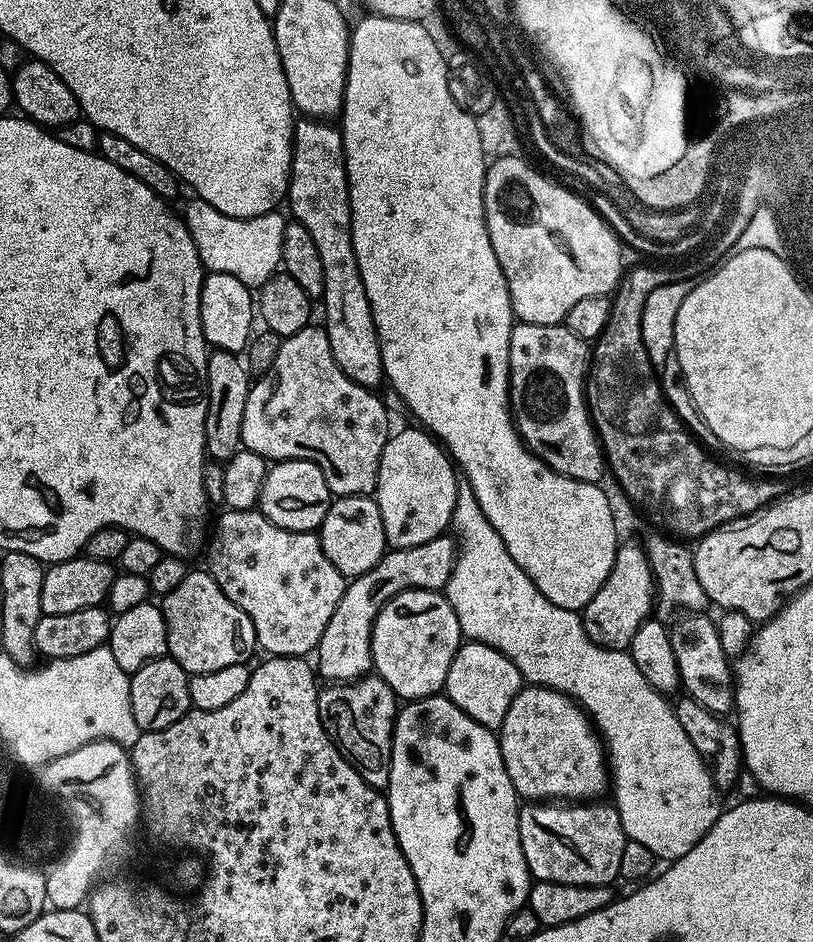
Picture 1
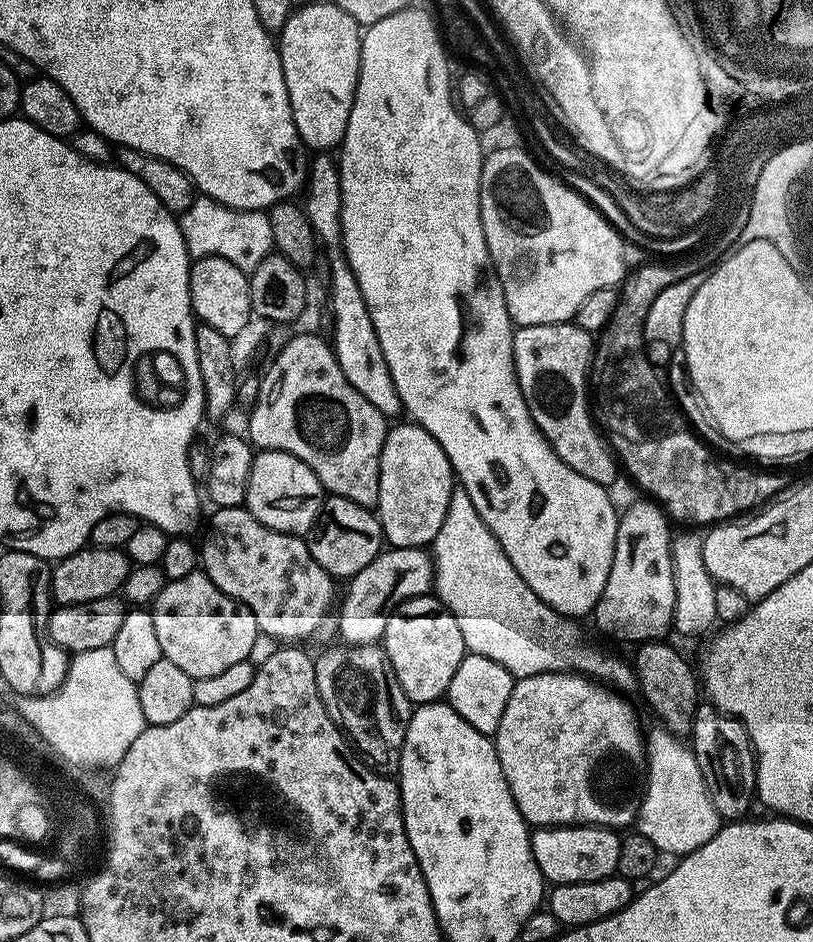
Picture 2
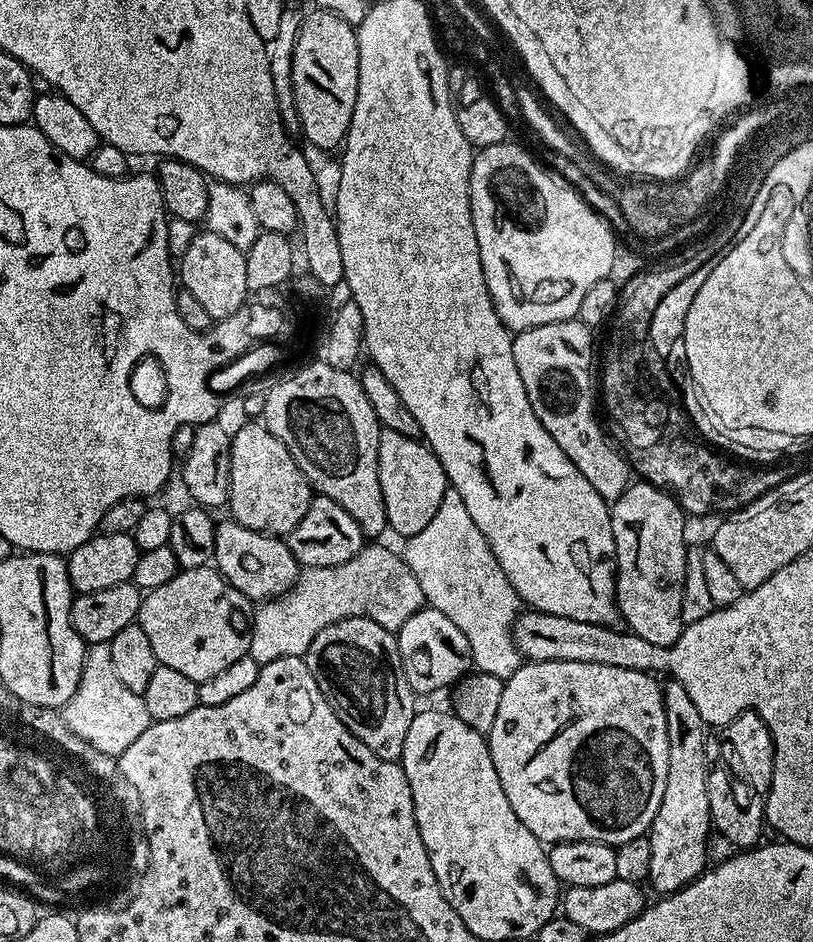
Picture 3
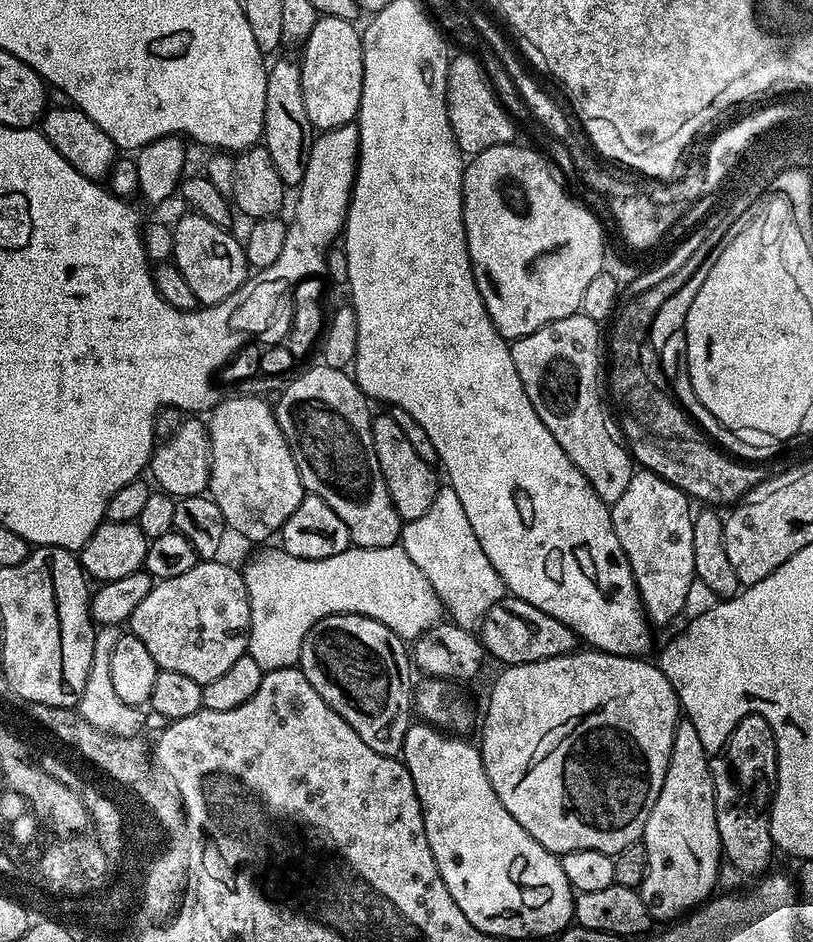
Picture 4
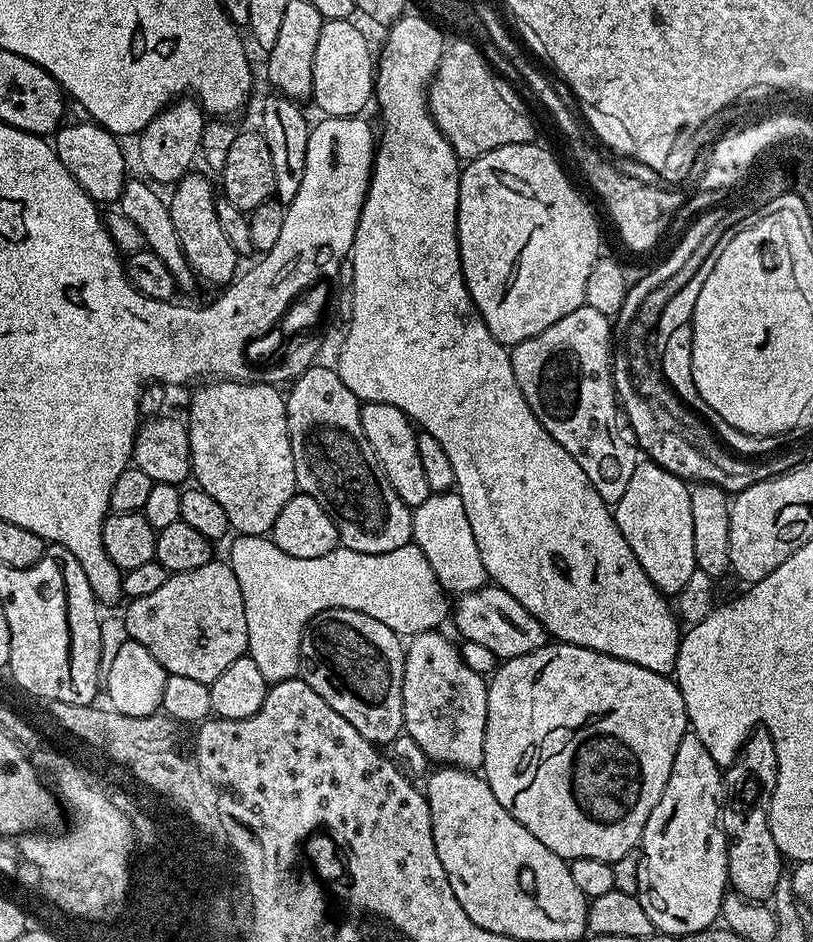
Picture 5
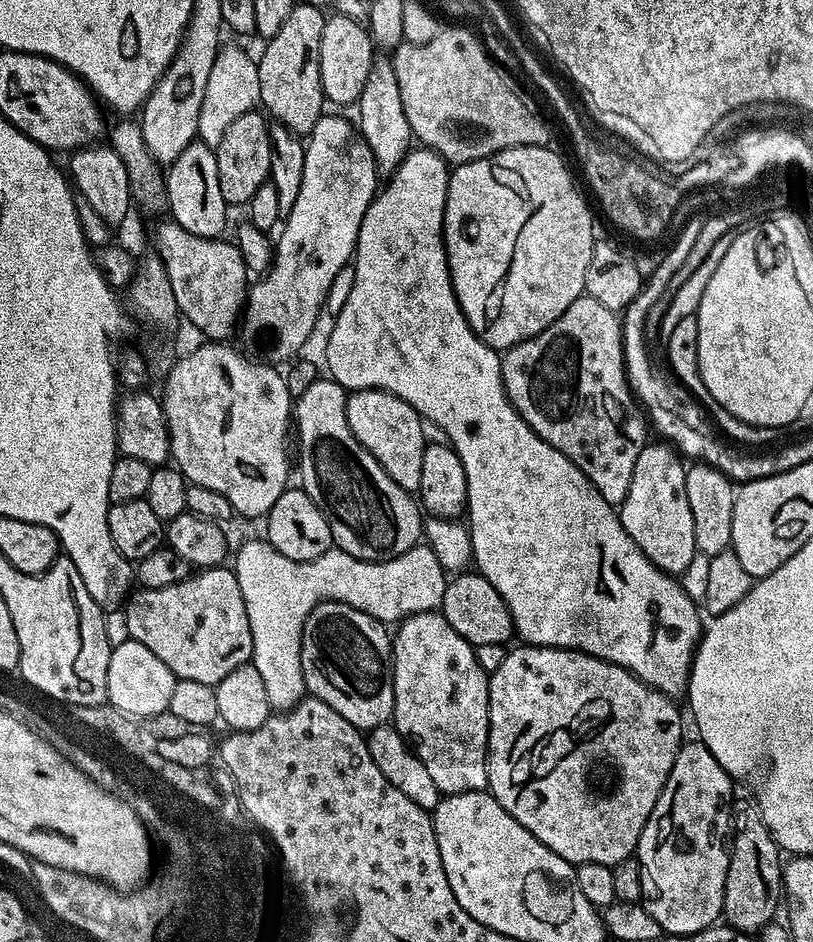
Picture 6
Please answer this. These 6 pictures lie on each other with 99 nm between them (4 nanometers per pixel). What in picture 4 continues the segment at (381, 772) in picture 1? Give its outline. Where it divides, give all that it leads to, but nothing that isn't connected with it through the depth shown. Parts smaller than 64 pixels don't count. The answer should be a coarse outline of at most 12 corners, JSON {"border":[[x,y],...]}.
{"border":[[357,612],[322,618],[298,667],[370,750],[414,720],[409,645]]}

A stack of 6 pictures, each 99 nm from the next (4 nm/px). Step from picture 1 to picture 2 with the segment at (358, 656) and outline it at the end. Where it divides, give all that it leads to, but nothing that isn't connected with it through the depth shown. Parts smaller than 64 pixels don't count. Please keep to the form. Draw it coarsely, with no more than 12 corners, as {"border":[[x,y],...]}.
{"border":[[393,548],[347,581],[345,644],[374,644],[388,615],[434,588],[424,548]]}

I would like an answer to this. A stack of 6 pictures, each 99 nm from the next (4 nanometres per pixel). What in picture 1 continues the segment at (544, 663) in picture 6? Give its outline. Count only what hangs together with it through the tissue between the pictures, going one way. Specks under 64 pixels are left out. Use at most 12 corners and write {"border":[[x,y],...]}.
{"border":[[522,687],[498,739],[525,801],[592,802],[610,769],[588,713]]}

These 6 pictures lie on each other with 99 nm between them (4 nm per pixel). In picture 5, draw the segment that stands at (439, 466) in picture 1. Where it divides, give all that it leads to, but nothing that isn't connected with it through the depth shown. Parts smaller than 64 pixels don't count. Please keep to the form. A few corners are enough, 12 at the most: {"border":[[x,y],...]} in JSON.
{"border":[[360,405],[362,430],[408,508],[432,495],[417,429],[398,406]]}

